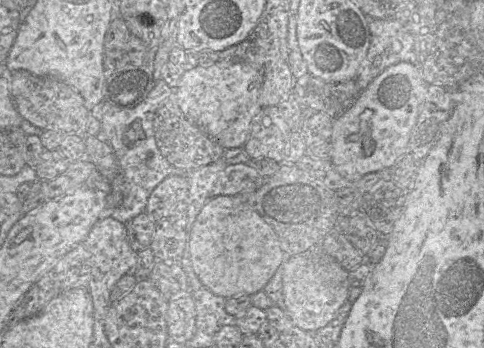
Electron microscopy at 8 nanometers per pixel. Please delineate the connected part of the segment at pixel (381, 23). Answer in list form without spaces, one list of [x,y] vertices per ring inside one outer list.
[[[368,17],[370,46],[356,76],[364,90],[387,67],[409,62],[417,65],[415,40],[403,24],[393,18]]]

